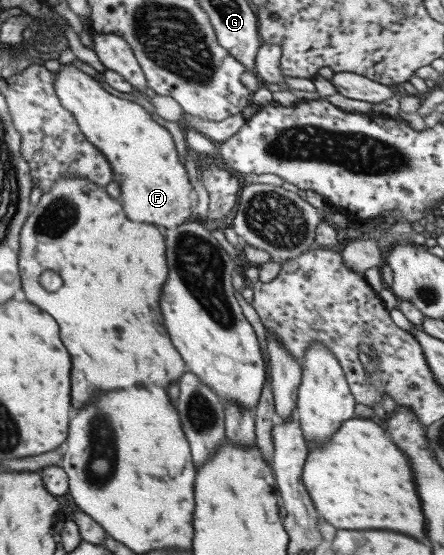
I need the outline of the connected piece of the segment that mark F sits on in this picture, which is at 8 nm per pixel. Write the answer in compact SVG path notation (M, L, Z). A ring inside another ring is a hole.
M67 63L55 73L53 90L59 104L71 112L79 131L109 162L112 177L119 183L119 203L131 221L159 227L175 227L191 215L191 183L179 162L171 135L140 105L106 92L95 79Z

